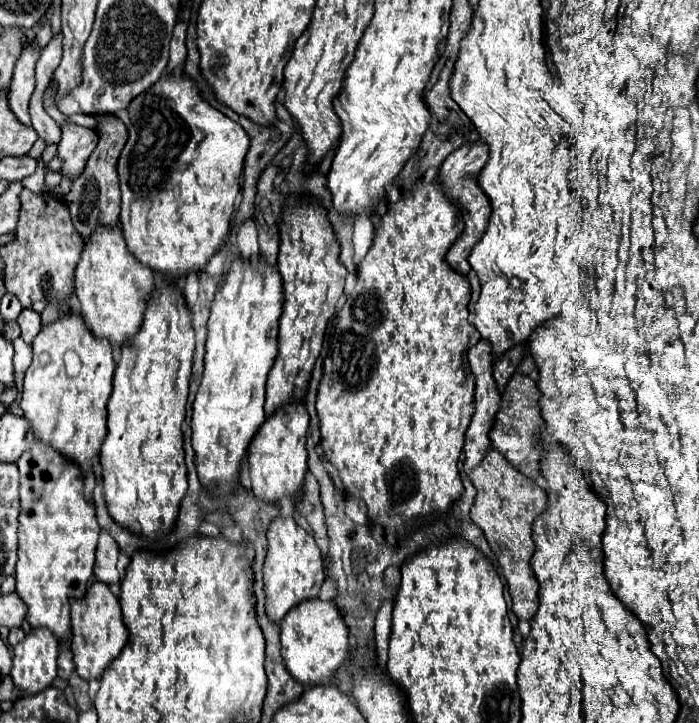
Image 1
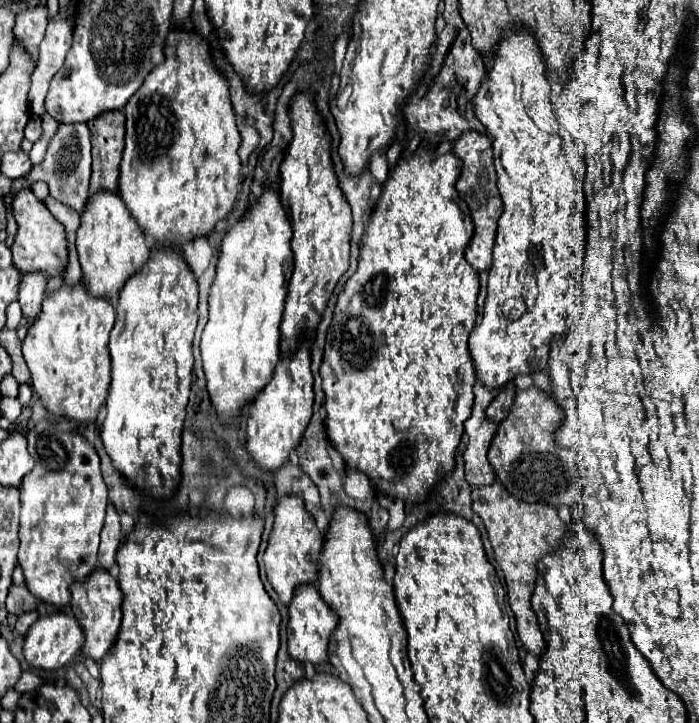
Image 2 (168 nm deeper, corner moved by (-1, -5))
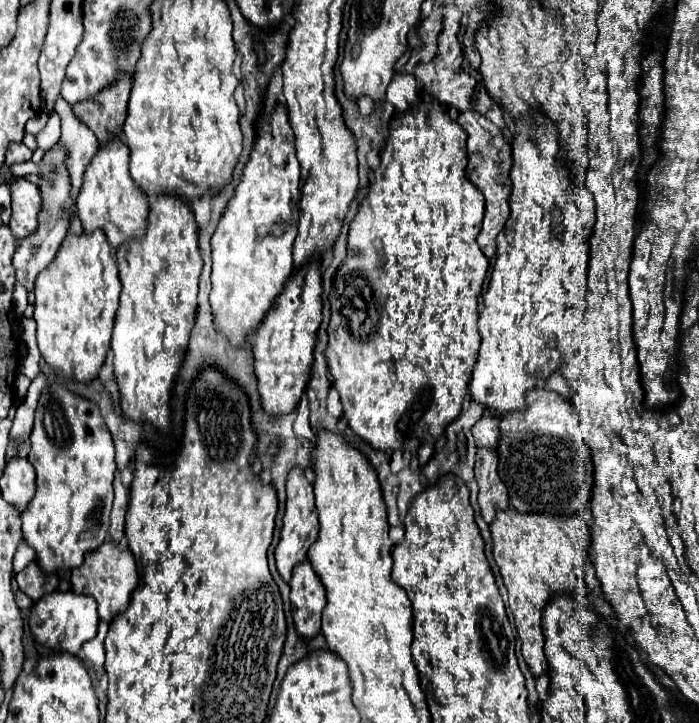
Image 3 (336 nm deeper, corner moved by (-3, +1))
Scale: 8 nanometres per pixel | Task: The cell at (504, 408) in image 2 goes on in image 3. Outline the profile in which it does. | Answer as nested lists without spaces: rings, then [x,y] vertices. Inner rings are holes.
[[[484,415],[472,429],[474,439],[482,447],[496,447],[498,437],[500,437],[500,419],[496,415]]]

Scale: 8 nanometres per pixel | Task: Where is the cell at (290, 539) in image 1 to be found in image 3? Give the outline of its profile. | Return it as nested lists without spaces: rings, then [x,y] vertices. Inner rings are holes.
[[[292,469],[288,473],[288,481],[286,481],[286,513],[284,513],[284,527],[280,533],[280,543],[274,551],[276,557],[276,567],[282,575],[284,581],[290,581],[292,569],[302,563],[306,559],[308,547],[318,539],[318,531],[320,531],[320,523],[318,523],[318,513],[316,513],[316,505],[314,505],[314,493],[312,493],[312,485],[308,483],[308,479],[304,477],[302,469]]]

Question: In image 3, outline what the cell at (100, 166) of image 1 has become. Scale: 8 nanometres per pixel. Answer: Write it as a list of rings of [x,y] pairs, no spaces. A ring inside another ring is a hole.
[[[128,77],[120,79],[114,87],[100,91],[92,101],[76,103],[72,107],[76,117],[98,137],[100,145],[108,145],[112,139],[122,135],[130,87],[132,81],[128,81]]]

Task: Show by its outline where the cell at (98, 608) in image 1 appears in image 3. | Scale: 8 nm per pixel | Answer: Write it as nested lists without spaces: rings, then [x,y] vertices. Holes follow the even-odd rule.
[[[104,543],[100,549],[84,555],[84,563],[80,567],[72,569],[70,583],[72,583],[74,593],[88,593],[90,597],[94,597],[98,603],[100,621],[110,623],[130,603],[130,593],[134,591],[138,583],[136,561],[126,547],[116,545],[116,543]]]

